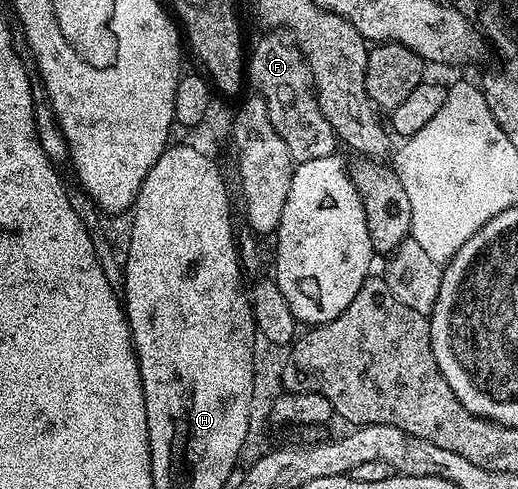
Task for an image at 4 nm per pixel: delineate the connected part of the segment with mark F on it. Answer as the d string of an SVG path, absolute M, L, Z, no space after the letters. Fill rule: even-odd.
M271 30L263 36L255 44L255 49L250 49L249 59L245 64L245 72L249 77L251 84L256 93L265 98L267 109L269 110L269 122L273 122L273 130L277 130L277 134L281 134L281 142L285 142L285 146L289 146L289 154L291 159L304 164L313 158L325 158L326 156L336 155L337 137L333 126L329 126L329 122L325 118L325 114L321 112L319 99L315 97L315 86L311 83L311 71L304 60L301 50L295 45L288 33L282 30Z

